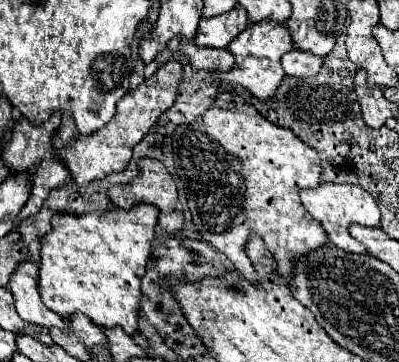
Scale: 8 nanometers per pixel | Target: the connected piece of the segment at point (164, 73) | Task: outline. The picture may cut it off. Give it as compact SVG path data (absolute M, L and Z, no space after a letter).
M169 60L167 64L159 66L159 70L151 78L145 78L143 84L139 84L135 90L127 92L127 96L121 100L121 104L117 104L117 114L101 130L97 130L89 136L79 134L71 114L63 114L61 128L53 138L53 146L57 148L57 154L61 156L63 164L69 168L73 180L77 184L89 184L95 178L125 170L131 160L131 148L149 132L149 128L157 122L157 118L167 108L173 106L181 78L183 78L181 62Z

